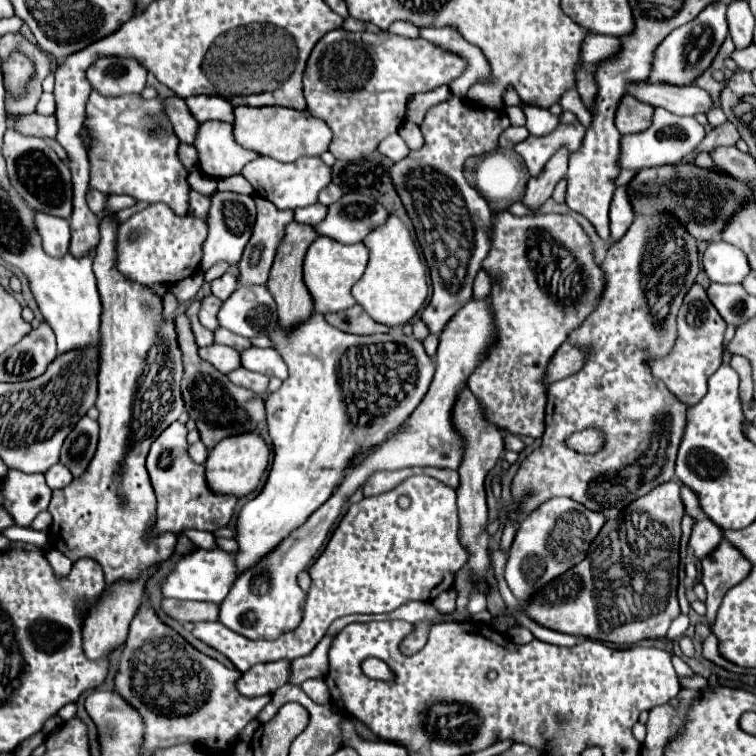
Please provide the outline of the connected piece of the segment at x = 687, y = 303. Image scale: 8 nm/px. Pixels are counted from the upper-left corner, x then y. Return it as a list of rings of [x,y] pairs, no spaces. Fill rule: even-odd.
[[[694,284],[684,296],[682,308],[678,312],[678,338],[674,350],[666,358],[658,358],[650,362],[652,374],[660,378],[668,386],[668,390],[674,396],[678,396],[687,407],[702,400],[702,396],[706,394],[708,376],[714,370],[718,370],[718,366],[722,364],[724,330],[726,330],[726,322],[718,316],[718,310],[714,308],[714,304],[706,294],[706,288]]]

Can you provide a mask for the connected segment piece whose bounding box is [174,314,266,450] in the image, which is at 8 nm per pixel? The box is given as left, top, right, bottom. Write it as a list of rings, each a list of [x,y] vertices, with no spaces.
[[[180,314],[176,320],[176,332],[178,332],[178,344],[182,348],[182,360],[184,360],[184,378],[182,378],[182,396],[188,406],[188,390],[190,390],[190,418],[196,420],[200,430],[200,440],[206,444],[208,450],[212,450],[222,438],[236,436],[240,432],[256,432],[258,426],[266,420],[264,402],[258,394],[236,386],[230,382],[230,378],[222,372],[218,372],[212,364],[204,362],[198,356],[198,344],[194,340],[190,320],[186,314]]]

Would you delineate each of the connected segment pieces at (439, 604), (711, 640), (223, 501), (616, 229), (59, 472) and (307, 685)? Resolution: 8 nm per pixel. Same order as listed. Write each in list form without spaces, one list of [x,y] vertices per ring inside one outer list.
[[[454,590],[442,592],[438,598],[432,600],[432,606],[434,606],[438,612],[442,612],[442,614],[452,612],[452,610],[456,608],[456,592],[454,592]]]
[[[710,634],[710,636],[706,638],[706,642],[704,642],[704,656],[706,656],[708,660],[712,660],[714,664],[718,664],[718,666],[726,668],[727,671],[736,674],[748,674],[748,669],[736,667],[736,664],[728,662],[728,660],[726,660],[726,658],[724,658],[724,656],[718,652],[718,638],[716,638],[714,634]]]
[[[172,422],[152,444],[146,468],[150,474],[152,488],[158,498],[158,510],[156,510],[156,524],[146,532],[146,538],[160,536],[162,532],[182,534],[184,530],[206,530],[216,532],[218,528],[228,526],[234,514],[234,506],[238,502],[236,496],[228,494],[216,494],[208,488],[206,476],[204,476],[204,464],[196,464],[188,456],[188,442],[186,442],[188,428],[182,422]]]
[[[620,186],[616,188],[610,206],[610,232],[614,240],[620,240],[626,234],[628,226],[632,224],[632,218],[634,218],[634,210],[626,194],[626,186]]]
[[[54,464],[44,476],[46,476],[46,484],[48,484],[52,490],[64,488],[66,484],[72,482],[70,472],[66,472],[66,468],[62,468],[62,464]]]
[[[308,678],[302,684],[302,690],[316,702],[316,704],[328,704],[330,702],[330,694],[328,694],[328,686],[324,682],[324,678]]]

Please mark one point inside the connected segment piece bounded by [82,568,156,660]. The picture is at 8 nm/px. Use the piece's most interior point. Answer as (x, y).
(106, 629)

